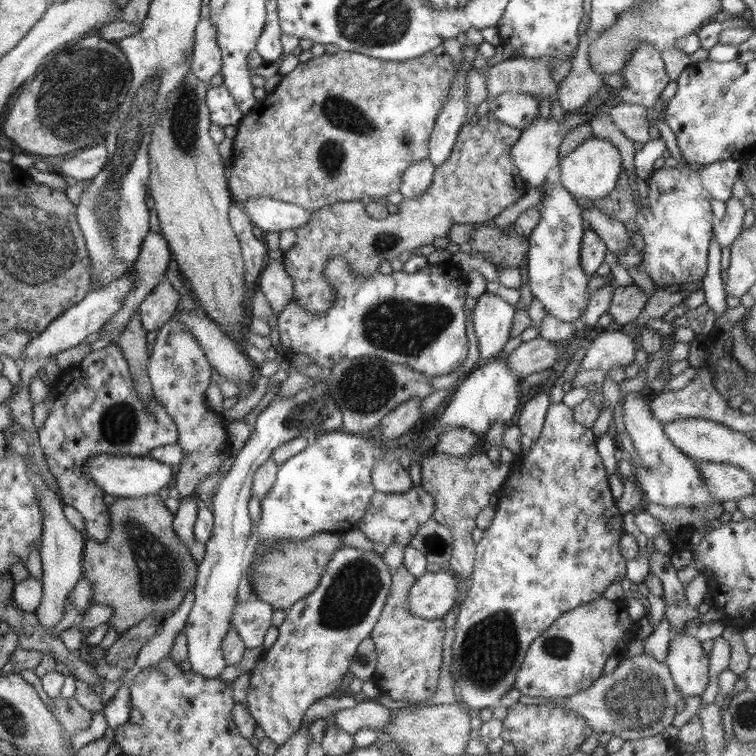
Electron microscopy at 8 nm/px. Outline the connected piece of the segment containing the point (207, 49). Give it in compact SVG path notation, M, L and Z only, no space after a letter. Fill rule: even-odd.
M200 19L195 28L191 71L210 84L211 78L221 72L221 64L216 25L210 19Z

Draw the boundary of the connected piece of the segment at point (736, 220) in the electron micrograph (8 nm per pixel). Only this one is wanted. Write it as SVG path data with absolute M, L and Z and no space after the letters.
M733 195L725 203L726 213L723 218L713 223L713 232L716 235L716 242L721 247L728 248L743 229L745 210L742 201Z

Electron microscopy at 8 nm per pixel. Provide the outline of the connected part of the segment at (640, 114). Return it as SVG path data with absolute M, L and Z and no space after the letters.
M616 104L607 113L612 123L624 136L644 144L649 142L649 121L647 108L640 104Z

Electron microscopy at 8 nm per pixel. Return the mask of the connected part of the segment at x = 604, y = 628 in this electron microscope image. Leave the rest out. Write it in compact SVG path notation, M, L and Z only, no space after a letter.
M596 598L593 602L562 613L537 639L530 643L516 673L513 688L524 696L546 699L569 697L585 691L598 677L610 655L626 655L628 643L636 638L637 622L628 616L623 599Z

